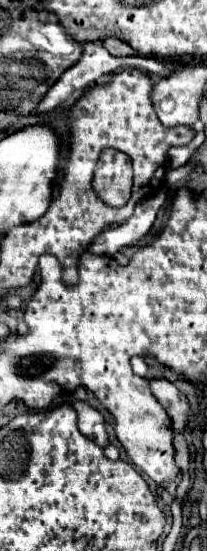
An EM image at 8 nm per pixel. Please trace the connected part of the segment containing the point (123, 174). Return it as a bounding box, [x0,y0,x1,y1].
[93,148,133,208]

